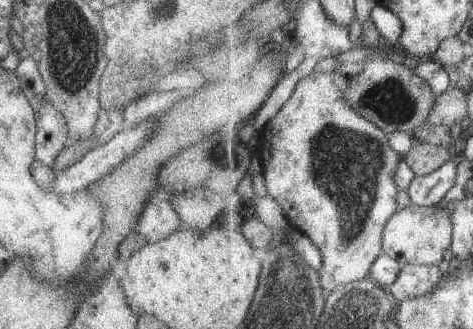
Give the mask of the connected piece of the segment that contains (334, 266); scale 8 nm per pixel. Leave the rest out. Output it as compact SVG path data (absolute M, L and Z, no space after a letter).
M314 72L305 76L296 87L294 94L288 99L288 102L281 108L281 111L266 125L261 131L249 133L252 138L254 150L257 158L257 171L254 185L260 187L268 194L272 195L286 211L292 226L308 235L314 244L321 250L324 264L319 271L321 286L324 294L330 296L338 287L342 285L361 281L363 278L369 277L371 266L383 252L383 234L385 233L386 223L394 216L394 213L400 210L396 196L398 196L399 186L395 178L398 165L401 164L400 154L392 148L389 135L382 130L376 123L373 123L365 116L358 114L353 106L349 105L346 98L346 91L351 87L351 77L344 76L338 72Z

